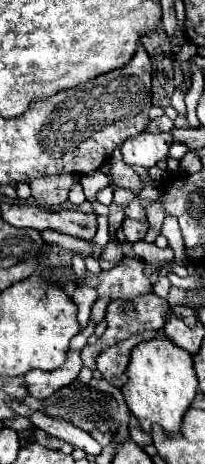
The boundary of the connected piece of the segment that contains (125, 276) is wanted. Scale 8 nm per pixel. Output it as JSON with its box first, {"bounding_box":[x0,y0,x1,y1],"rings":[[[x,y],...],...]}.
{"bounding_box":[85,257,151,299],"rings":[[[123,257],[119,265],[111,271],[103,271],[101,275],[87,275],[85,285],[95,287],[99,297],[107,295],[111,299],[119,297],[135,297],[141,293],[151,293],[151,281],[143,273],[143,261],[137,257]]]}

